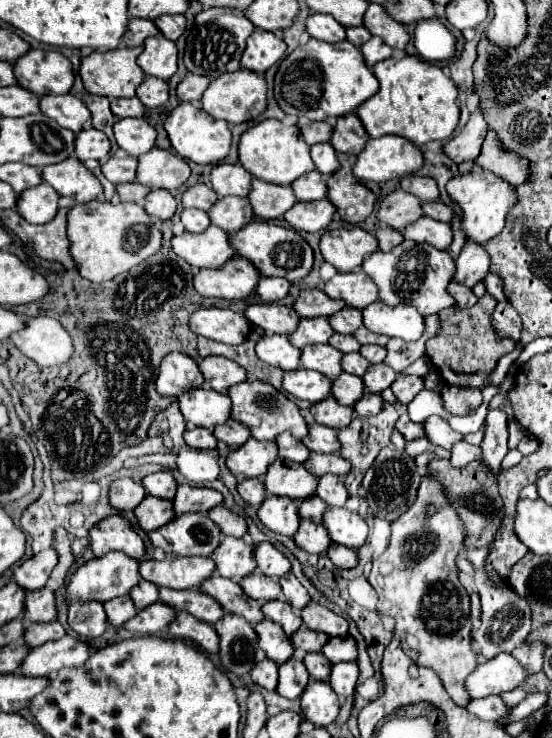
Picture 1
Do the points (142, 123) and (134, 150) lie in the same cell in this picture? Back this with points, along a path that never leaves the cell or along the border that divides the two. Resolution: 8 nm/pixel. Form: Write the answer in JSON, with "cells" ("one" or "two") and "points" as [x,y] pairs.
{"cells":"one","points":[[139,143]]}

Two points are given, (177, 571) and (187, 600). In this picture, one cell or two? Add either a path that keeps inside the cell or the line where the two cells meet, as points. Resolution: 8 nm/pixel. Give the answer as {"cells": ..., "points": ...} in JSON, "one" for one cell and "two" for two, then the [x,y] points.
{"cells":"two","points":[[159,588],[168,587],[173,588],[177,591],[200,589]]}

